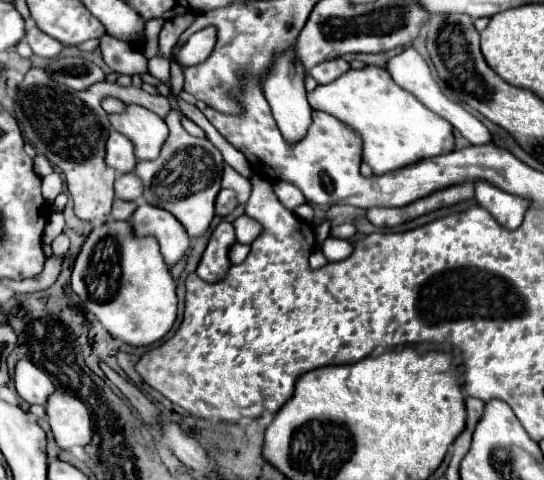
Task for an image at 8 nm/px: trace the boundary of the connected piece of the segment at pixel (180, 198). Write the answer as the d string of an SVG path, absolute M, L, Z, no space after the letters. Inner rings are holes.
M170 111L166 125L170 135L162 145L160 157L154 161L138 161L134 173L144 183L144 199L154 207L170 211L186 227L190 237L198 237L208 229L214 217L214 199L220 191L224 161L220 151L208 139L198 139L184 131L180 125L180 113Z

